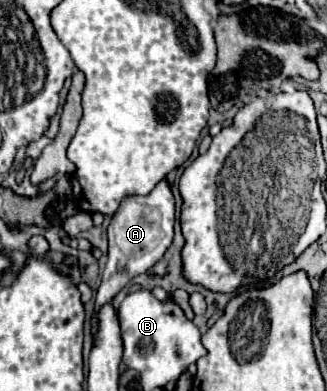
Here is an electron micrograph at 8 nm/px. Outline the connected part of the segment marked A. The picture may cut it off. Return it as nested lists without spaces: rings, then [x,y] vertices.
[[[161,181],[151,191],[151,195],[145,197],[131,195],[121,201],[117,213],[111,217],[111,223],[107,227],[109,255],[107,255],[107,265],[103,269],[103,281],[95,297],[95,313],[91,317],[93,335],[97,333],[97,311],[105,303],[109,303],[133,277],[147,273],[163,257],[165,249],[171,245],[173,239],[173,223],[175,223],[175,199],[171,195],[167,181]]]

